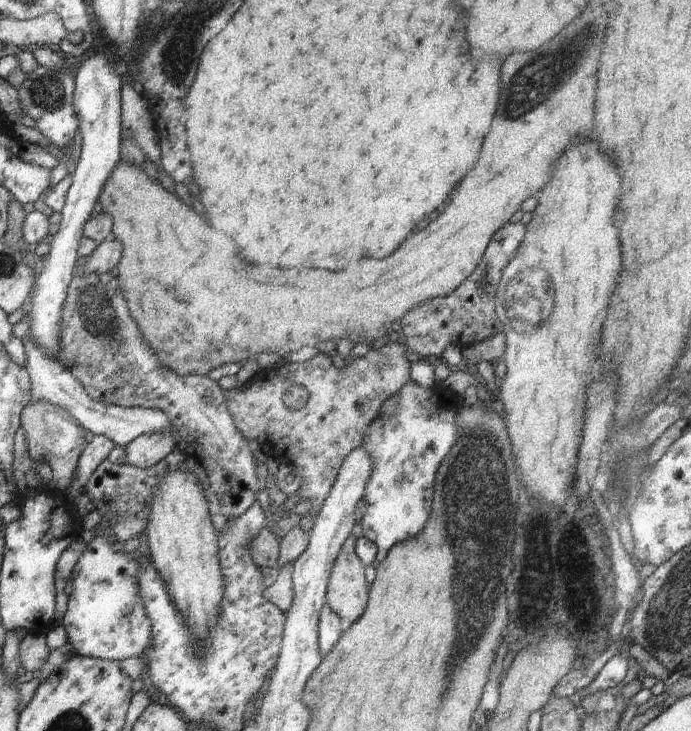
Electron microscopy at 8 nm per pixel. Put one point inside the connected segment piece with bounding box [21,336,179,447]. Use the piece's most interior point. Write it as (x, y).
(51, 380)

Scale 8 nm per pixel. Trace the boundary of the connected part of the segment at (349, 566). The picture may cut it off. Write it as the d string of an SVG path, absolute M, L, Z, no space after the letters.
M348 536L332 566L325 599L332 612L342 620L344 626L354 624L366 608L369 583L364 577L367 567L355 551L357 537Z

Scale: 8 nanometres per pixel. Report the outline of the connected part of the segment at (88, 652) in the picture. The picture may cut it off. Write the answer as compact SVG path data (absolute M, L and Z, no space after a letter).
M94 537L85 543L84 551L80 554L73 567L73 590L67 596L67 611L61 626L65 630L68 643L80 656L122 662L128 658L144 658L146 651L152 646L152 622L144 612L142 596L138 590L138 578L133 572L138 570L138 555L124 552L112 537Z

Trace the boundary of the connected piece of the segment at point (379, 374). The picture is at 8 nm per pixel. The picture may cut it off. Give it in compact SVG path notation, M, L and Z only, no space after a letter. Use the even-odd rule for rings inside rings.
M390 342L378 349L370 348L365 355L356 357L351 363L347 360L341 368L332 363L331 357L319 352L303 363L290 363L288 360L284 366L262 372L250 382L248 388L224 391L224 398L236 428L262 455L294 466L294 472L298 472L298 496L310 502L312 508L307 514L316 516L330 494L344 458L362 444L364 431L379 416L384 400L397 394L410 381L410 364L407 348L400 342ZM292 386L302 386L308 390L308 401L300 410L292 410L284 403L284 394Z

